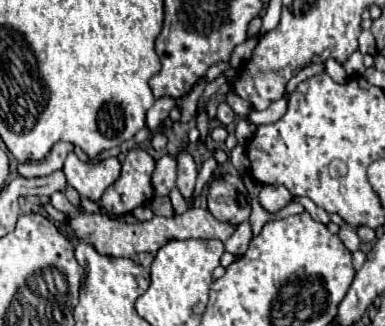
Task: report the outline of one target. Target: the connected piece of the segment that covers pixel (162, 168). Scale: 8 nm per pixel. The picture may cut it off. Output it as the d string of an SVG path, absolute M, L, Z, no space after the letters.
M163 156L157 160L155 172L153 172L153 186L155 196L167 196L171 188L175 186L177 178L177 156Z

